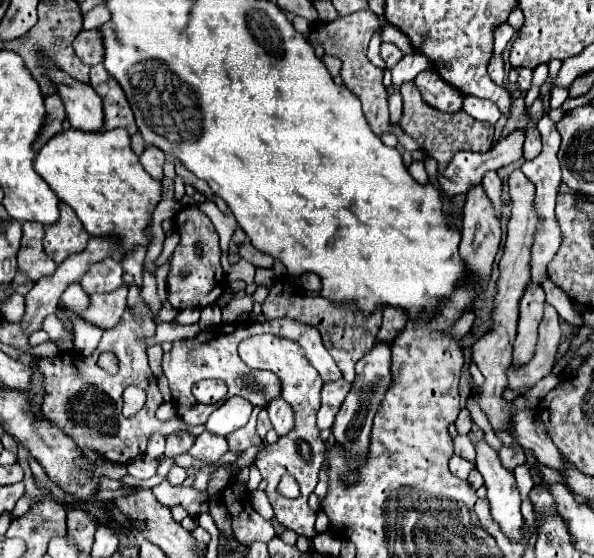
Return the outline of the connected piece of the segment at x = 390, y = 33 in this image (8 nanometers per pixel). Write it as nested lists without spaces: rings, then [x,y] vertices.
[[[386,24],[386,26],[384,26],[384,30],[382,30],[382,40],[384,40],[384,42],[394,42],[404,54],[414,52],[414,48],[410,46],[410,38],[408,38],[400,28],[396,28],[396,26],[392,26],[392,24]]]

